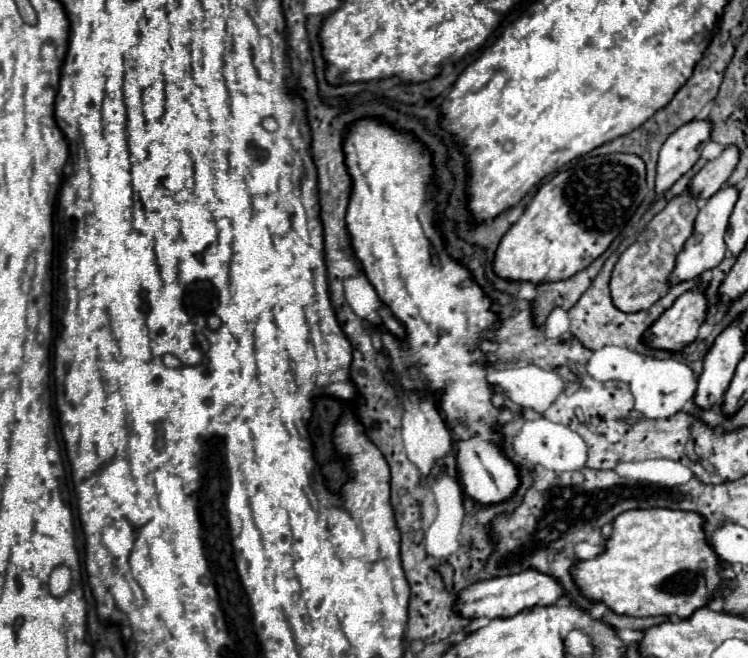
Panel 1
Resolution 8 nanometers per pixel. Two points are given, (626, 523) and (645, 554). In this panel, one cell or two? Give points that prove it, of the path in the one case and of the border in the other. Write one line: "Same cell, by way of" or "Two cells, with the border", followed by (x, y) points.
Same cell, by way of (626, 535), (643, 554)

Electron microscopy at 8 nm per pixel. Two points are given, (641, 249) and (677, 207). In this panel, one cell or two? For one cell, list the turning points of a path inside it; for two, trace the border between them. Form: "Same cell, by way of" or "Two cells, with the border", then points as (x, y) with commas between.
Same cell, by way of (652, 225)

